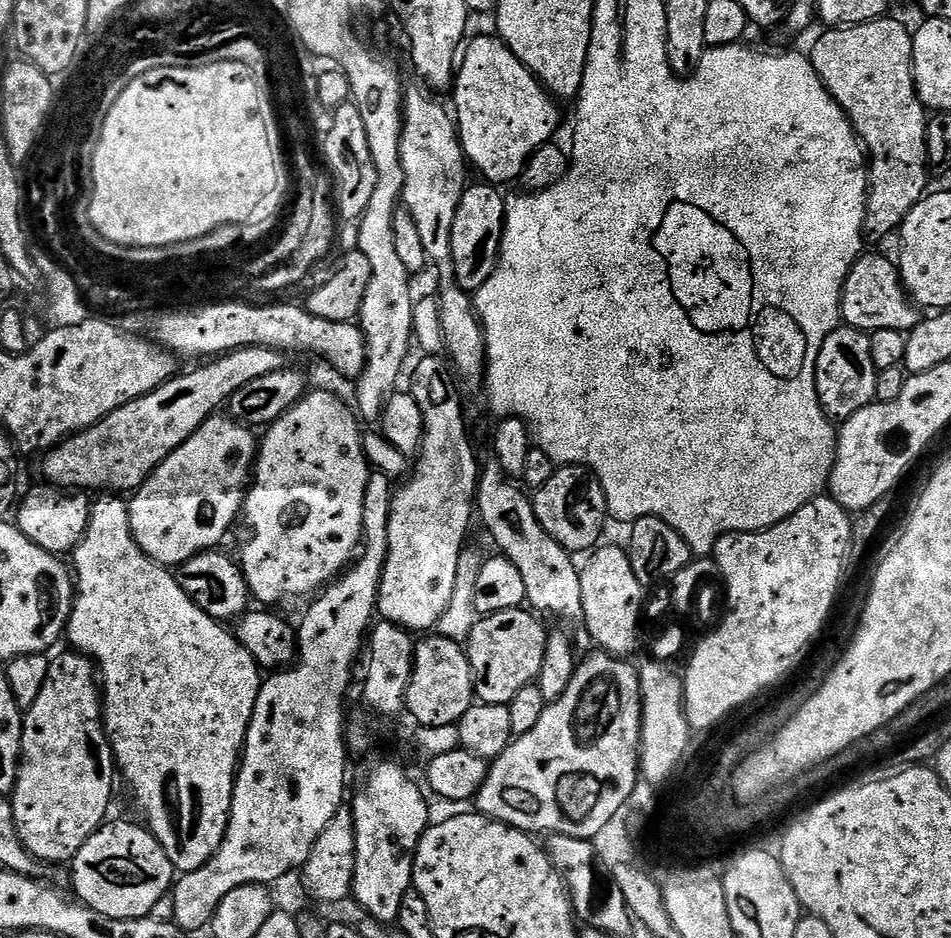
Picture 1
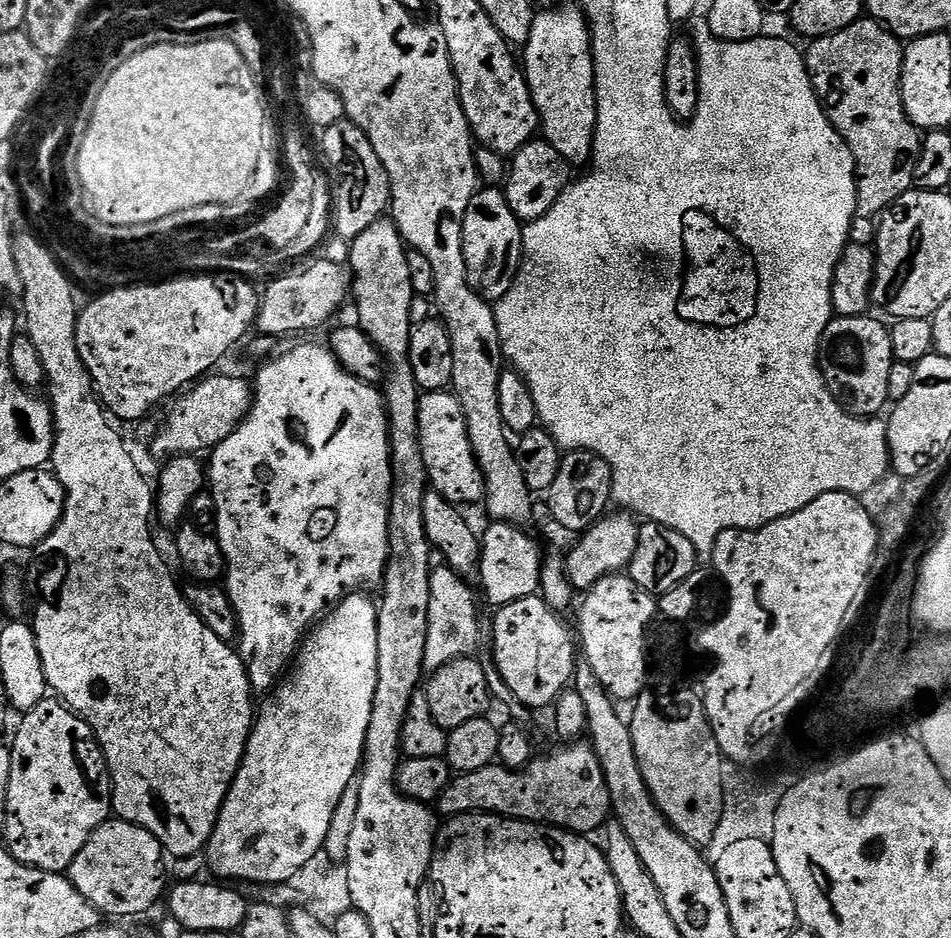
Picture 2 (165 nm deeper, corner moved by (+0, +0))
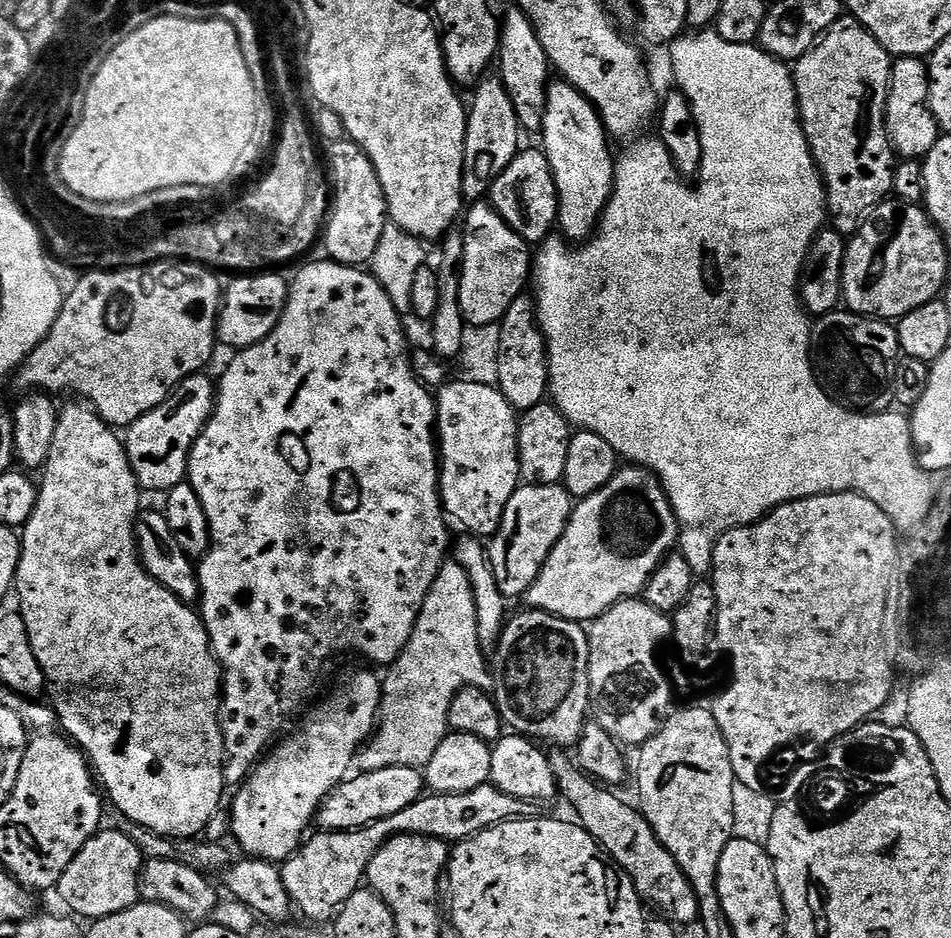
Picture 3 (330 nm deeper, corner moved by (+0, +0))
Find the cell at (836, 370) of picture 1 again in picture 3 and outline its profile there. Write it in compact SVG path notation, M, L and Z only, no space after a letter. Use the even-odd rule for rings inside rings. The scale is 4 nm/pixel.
M837 310L812 324L812 358L819 379L835 399L857 412L887 412L896 404L894 378L902 353L895 327L887 320Z

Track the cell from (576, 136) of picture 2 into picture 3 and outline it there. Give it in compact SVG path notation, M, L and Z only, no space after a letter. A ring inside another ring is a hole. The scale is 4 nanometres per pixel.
M560 78L549 83L546 118L542 129L542 151L548 157L558 194L558 228L569 241L583 242L595 232L600 215L612 197L616 179L614 155L608 149L610 137L600 121L595 105L573 84Z

